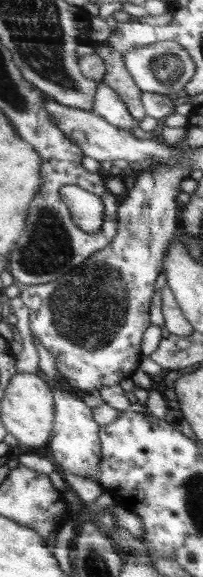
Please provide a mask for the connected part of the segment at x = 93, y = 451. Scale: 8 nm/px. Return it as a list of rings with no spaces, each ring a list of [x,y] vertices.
[[[54,389],[54,436],[51,436],[49,448],[53,453],[55,465],[60,465],[74,475],[95,480],[98,475],[98,463],[102,457],[102,442],[98,436],[101,430],[99,424],[93,420],[91,408],[85,406],[75,394],[65,390]]]

